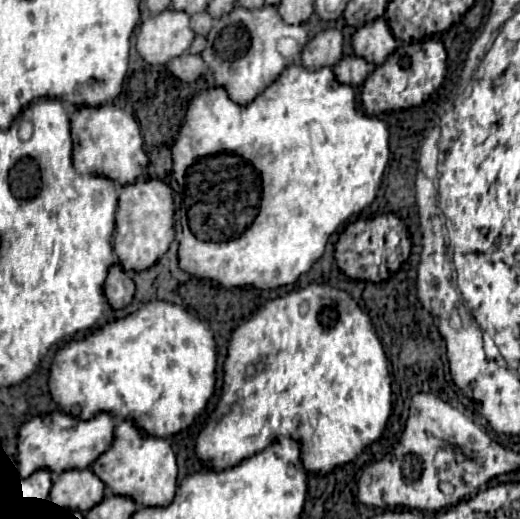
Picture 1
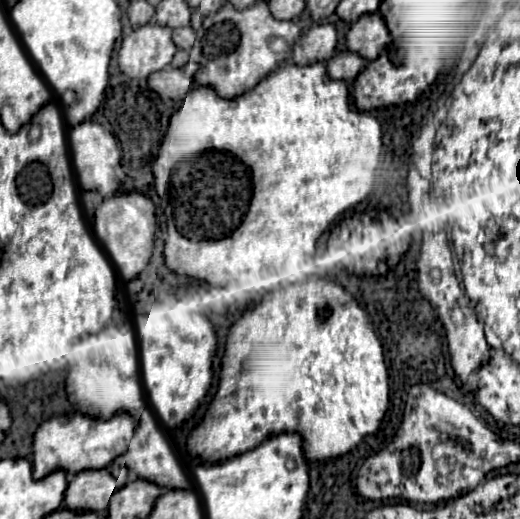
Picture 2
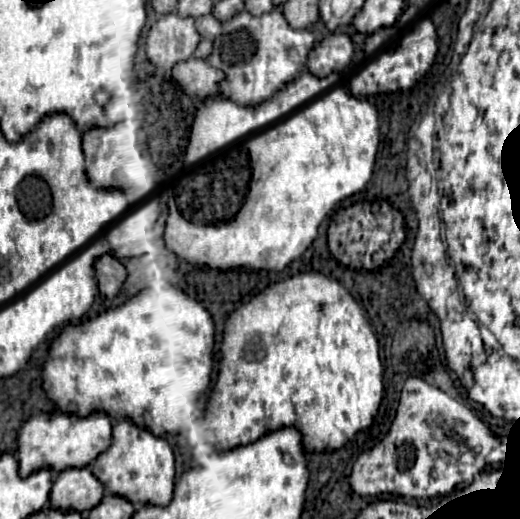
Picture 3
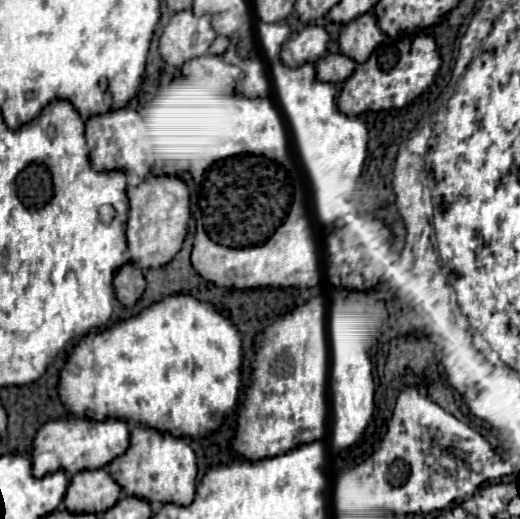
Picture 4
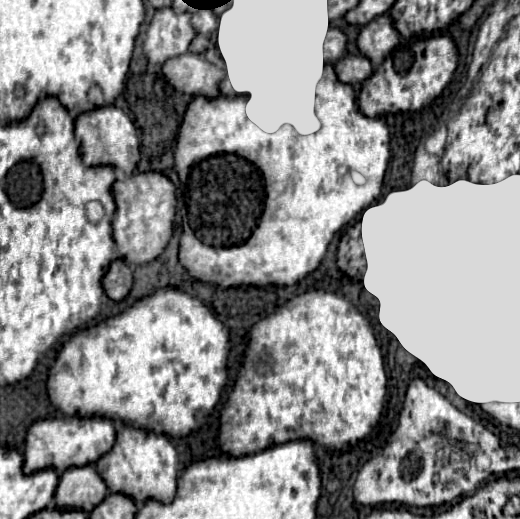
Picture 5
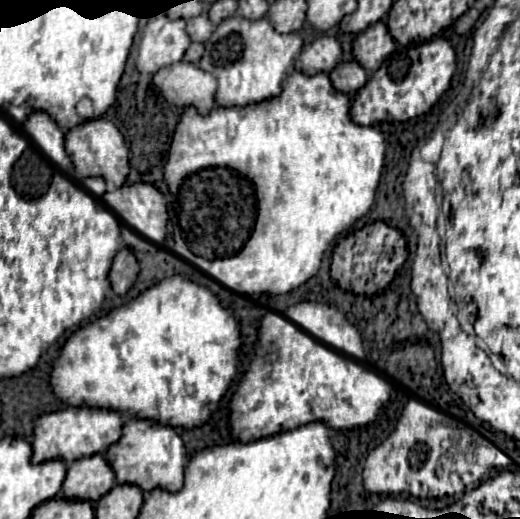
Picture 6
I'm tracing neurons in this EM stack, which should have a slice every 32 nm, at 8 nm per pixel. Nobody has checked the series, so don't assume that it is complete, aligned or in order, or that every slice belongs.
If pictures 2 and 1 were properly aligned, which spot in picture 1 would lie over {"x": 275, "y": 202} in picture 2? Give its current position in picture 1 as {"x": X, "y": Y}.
{"x": 285, "y": 205}

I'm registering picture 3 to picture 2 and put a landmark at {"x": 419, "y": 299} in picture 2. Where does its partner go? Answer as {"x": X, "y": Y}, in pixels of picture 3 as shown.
{"x": 413, "y": 294}

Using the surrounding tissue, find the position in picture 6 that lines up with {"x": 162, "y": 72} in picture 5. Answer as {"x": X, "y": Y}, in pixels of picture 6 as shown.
{"x": 155, "y": 82}

